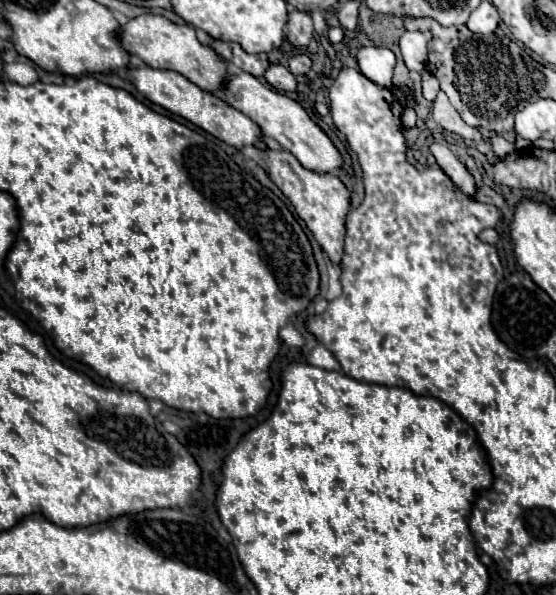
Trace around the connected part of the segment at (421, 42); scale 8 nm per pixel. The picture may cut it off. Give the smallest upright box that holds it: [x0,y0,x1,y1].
[400,32,430,72]

